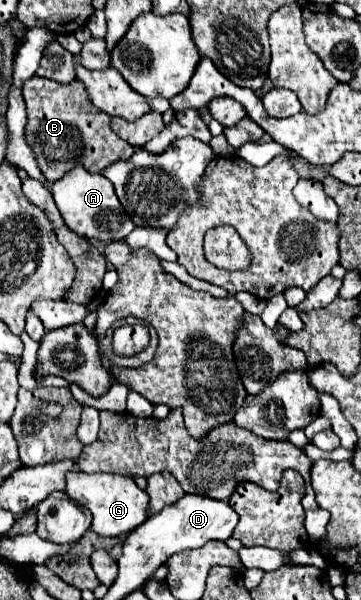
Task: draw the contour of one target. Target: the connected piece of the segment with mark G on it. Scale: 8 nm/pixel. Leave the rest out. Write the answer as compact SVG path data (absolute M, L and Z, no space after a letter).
M68 473L66 475L66 493L76 503L84 505L92 513L92 531L102 537L128 535L138 525L148 519L148 495L138 489L130 477L112 475L112 473Z

